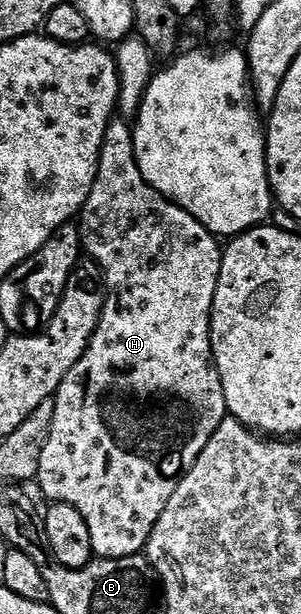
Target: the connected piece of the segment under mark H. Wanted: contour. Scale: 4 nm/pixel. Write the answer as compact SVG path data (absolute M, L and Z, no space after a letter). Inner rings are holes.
M114 118L109 123L105 144L101 147L101 157L97 163L97 181L91 186L91 194L79 213L79 231L84 251L101 267L106 291L105 305L101 311L99 326L89 339L85 353L79 358L79 362L75 362L75 366L71 366L67 378L63 378L57 388L56 396L52 397L55 406L54 421L51 422L50 436L43 446L35 480L37 484L41 483L41 492L46 496L46 501L70 504L75 506L75 510L79 510L79 514L83 514L83 522L87 522L87 530L91 530L94 557L103 560L127 558L144 553L151 530L155 522L159 522L159 514L167 510L167 502L171 502L171 494L175 494L178 477L168 476L165 468L179 463L181 456L185 456L186 465L196 462L203 446L207 446L207 442L213 437L213 431L227 418L223 386L213 363L213 347L209 341L211 310L215 302L217 276L221 273L223 248L222 245L217 245L220 244L218 237L208 232L198 220L191 218L187 210L160 196L145 181L133 153L133 129L130 121L125 118Z

